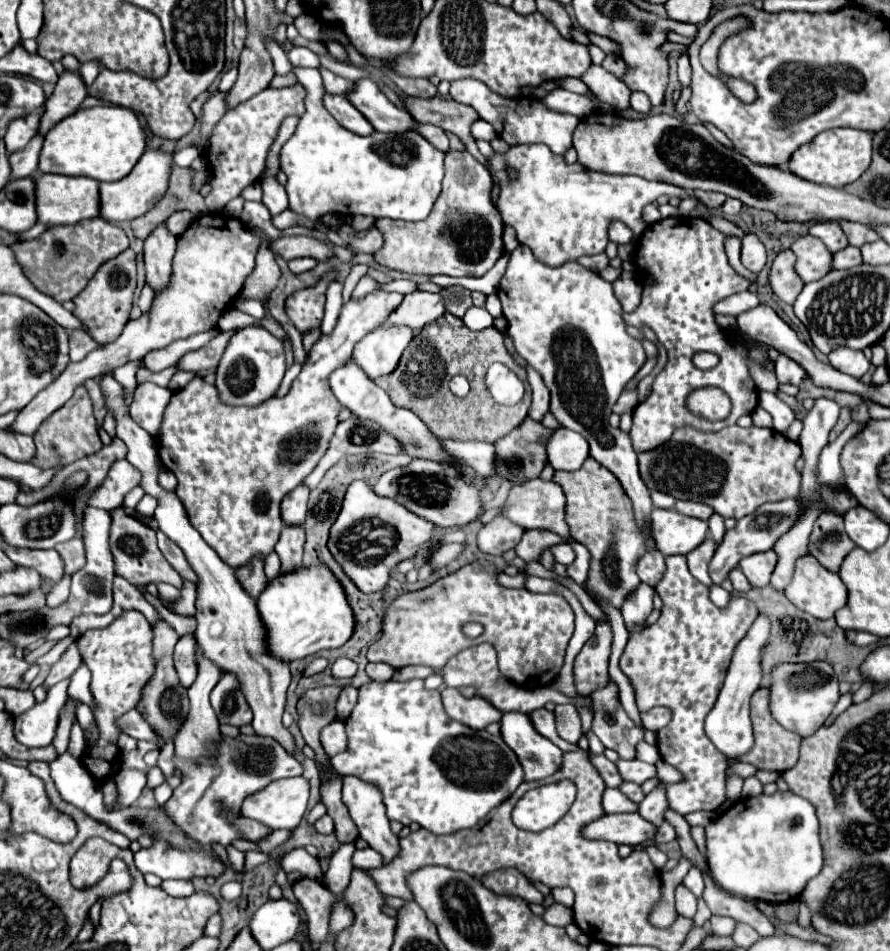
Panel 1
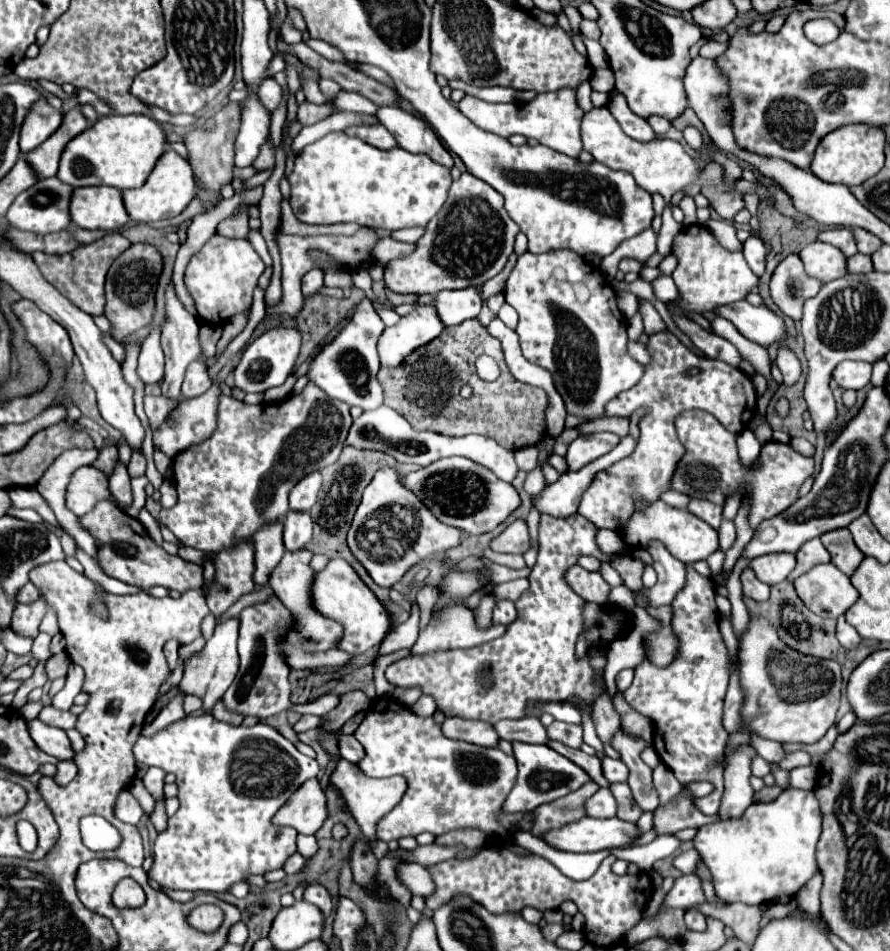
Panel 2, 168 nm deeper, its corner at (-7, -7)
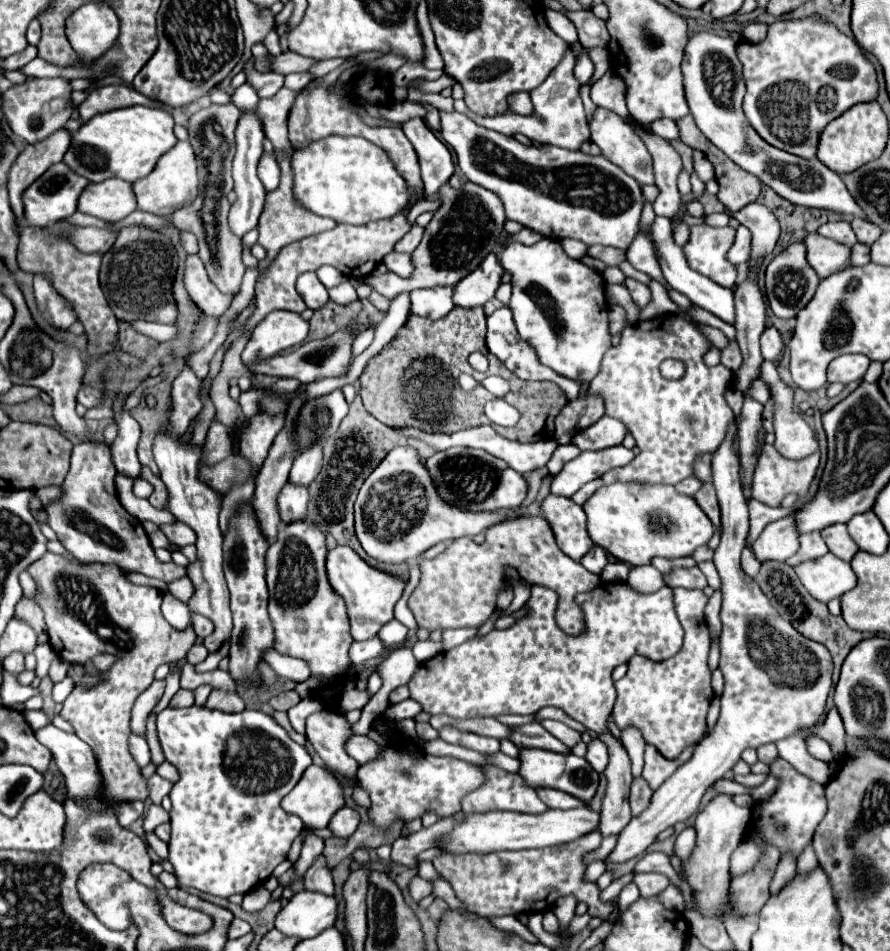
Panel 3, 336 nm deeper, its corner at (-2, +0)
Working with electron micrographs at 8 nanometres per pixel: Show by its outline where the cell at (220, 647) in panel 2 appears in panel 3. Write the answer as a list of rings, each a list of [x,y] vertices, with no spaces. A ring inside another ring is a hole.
[[[168,424],[158,432],[154,440],[154,458],[160,468],[160,478],[168,488],[170,500],[168,510],[184,524],[188,524],[198,540],[198,558],[194,564],[188,566],[188,576],[194,582],[194,596],[190,598],[188,606],[196,610],[202,616],[208,616],[214,622],[214,632],[202,640],[202,644],[208,648],[208,652],[214,652],[220,648],[220,644],[230,636],[232,630],[232,614],[228,606],[228,588],[224,584],[224,572],[222,572],[222,532],[218,526],[218,512],[220,512],[220,500],[218,494],[200,484],[198,472],[198,460],[202,456],[200,448],[194,448],[188,444],[182,444],[182,438],[168,438]]]

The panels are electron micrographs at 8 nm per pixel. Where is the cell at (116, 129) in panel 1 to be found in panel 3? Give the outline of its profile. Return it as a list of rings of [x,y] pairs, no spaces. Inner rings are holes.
[[[128,106],[94,116],[90,122],[72,136],[72,144],[64,156],[64,162],[90,182],[102,182],[108,178],[122,178],[136,182],[148,176],[162,154],[166,154],[178,138],[174,136],[174,118],[168,110],[150,106]]]

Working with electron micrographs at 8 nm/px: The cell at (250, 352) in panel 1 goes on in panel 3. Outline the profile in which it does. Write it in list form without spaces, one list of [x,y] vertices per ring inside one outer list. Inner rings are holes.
[[[276,310],[256,324],[250,342],[242,352],[242,360],[254,364],[262,358],[272,358],[286,348],[302,344],[306,336],[308,322],[300,314]]]

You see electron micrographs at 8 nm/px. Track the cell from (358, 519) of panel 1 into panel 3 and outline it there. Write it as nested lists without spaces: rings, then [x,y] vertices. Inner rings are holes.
[[[398,446],[394,448],[378,466],[376,470],[368,476],[368,480],[364,482],[364,486],[360,488],[358,500],[356,500],[356,536],[362,544],[362,548],[382,560],[382,562],[394,562],[394,564],[402,564],[402,562],[410,562],[414,558],[418,558],[422,552],[426,552],[428,548],[432,548],[438,542],[452,542],[460,536],[476,536],[480,532],[484,532],[486,528],[510,520],[514,514],[508,510],[496,510],[496,512],[468,512],[462,508],[452,508],[452,504],[444,504],[444,500],[440,500],[436,486],[432,484],[432,476],[428,476],[428,470],[418,454],[418,450],[414,450],[412,446]]]

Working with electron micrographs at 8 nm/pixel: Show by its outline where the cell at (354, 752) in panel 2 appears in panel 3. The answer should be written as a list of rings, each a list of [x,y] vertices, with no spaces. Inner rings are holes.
[[[352,736],[346,744],[346,752],[358,764],[366,764],[366,760],[376,760],[376,756],[380,756],[380,744],[374,744],[368,736]]]

